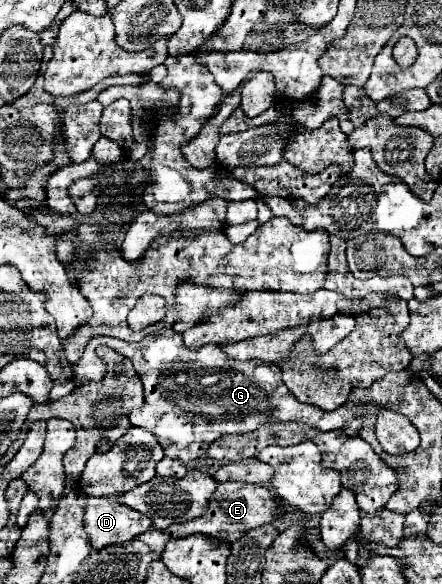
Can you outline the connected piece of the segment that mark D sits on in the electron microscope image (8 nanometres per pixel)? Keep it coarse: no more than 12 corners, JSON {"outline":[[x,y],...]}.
{"outline":[[88,498],[94,548],[128,542],[152,520],[108,498]]}

